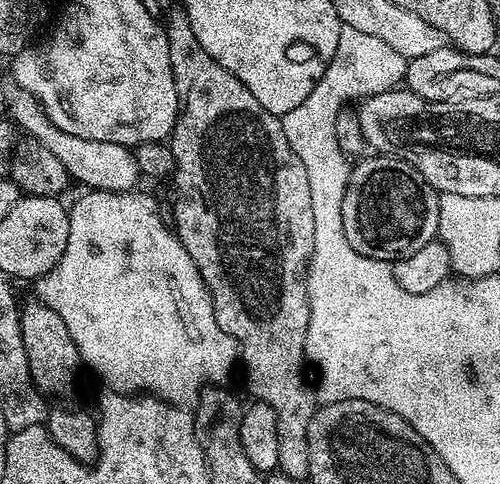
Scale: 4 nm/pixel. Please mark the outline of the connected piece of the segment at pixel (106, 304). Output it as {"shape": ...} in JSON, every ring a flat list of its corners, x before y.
{"shape":[[88,189,83,193,85,195,76,204,71,204,68,212,70,233,66,241,66,249,60,260,45,275,41,275,39,279,35,280,35,298,50,309,54,309,54,313,58,313,58,317,62,317,62,321,66,321,66,329,70,329,70,337,74,337,74,345,78,345,80,350,83,366,87,370,89,367,94,374,101,375,108,382,107,386,111,390,125,393,147,393,155,395,158,399,164,399,168,403,175,403,177,407,187,408,204,390,209,381,223,380,220,378,231,369,232,359,234,363,234,341,221,329,214,317,208,287,202,281,190,253,186,253,186,249,180,243,180,238,173,233,169,226,164,227,164,219,160,216,160,207,156,204,154,196,136,195,135,190,119,192]]}

